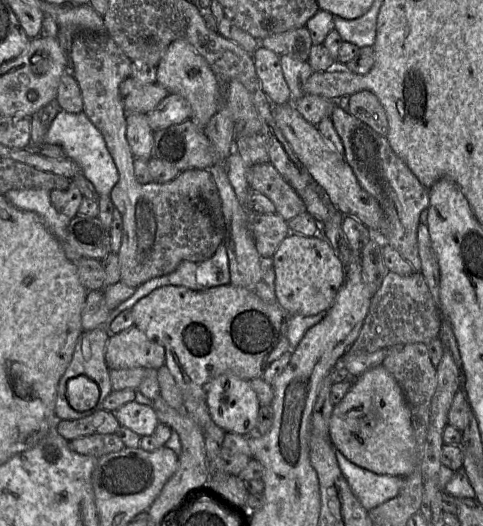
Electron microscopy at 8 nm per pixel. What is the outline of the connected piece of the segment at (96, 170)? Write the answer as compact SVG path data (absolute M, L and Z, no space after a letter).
M60 110L53 119L44 142L60 146L68 158L74 160L90 180L98 195L109 195L119 179L114 160L101 132L83 112L73 114Z

